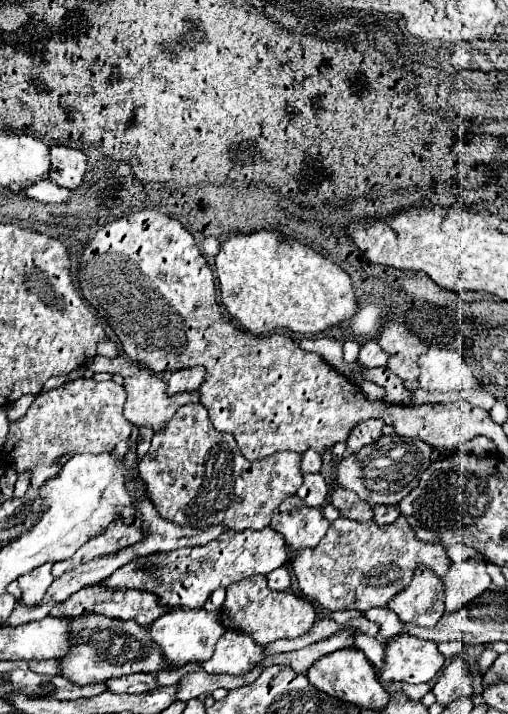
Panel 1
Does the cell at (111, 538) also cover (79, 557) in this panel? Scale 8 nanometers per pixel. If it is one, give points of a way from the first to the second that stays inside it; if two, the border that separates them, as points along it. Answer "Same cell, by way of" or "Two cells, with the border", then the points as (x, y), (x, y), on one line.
Same cell, by way of (78, 555)

